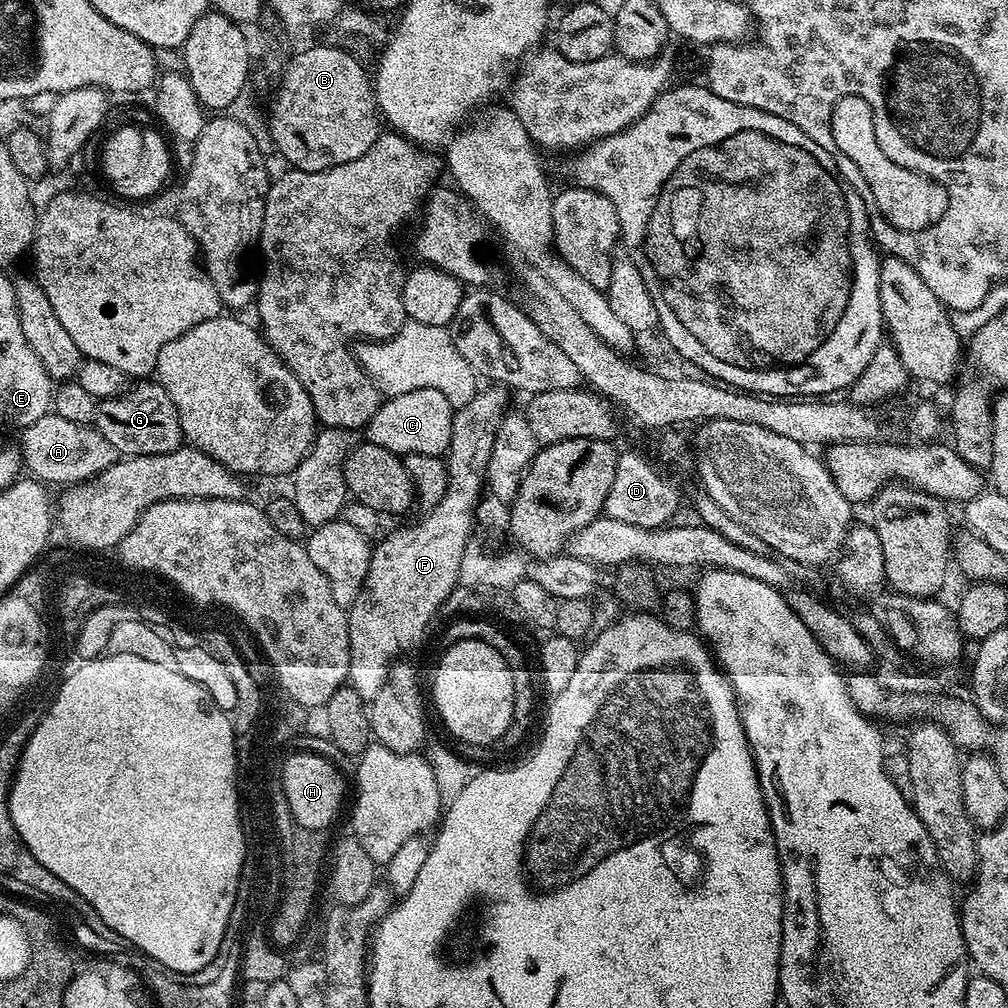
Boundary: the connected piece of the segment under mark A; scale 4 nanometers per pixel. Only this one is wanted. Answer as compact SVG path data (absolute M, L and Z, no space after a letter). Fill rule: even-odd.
M55 414L38 418L38 422L23 429L19 436L18 447L23 467L27 471L29 468L32 471L29 473L35 479L48 486L82 484L85 480L91 480L102 470L106 470L118 459L114 446L110 446L108 439L95 426L66 422L66 418Z

